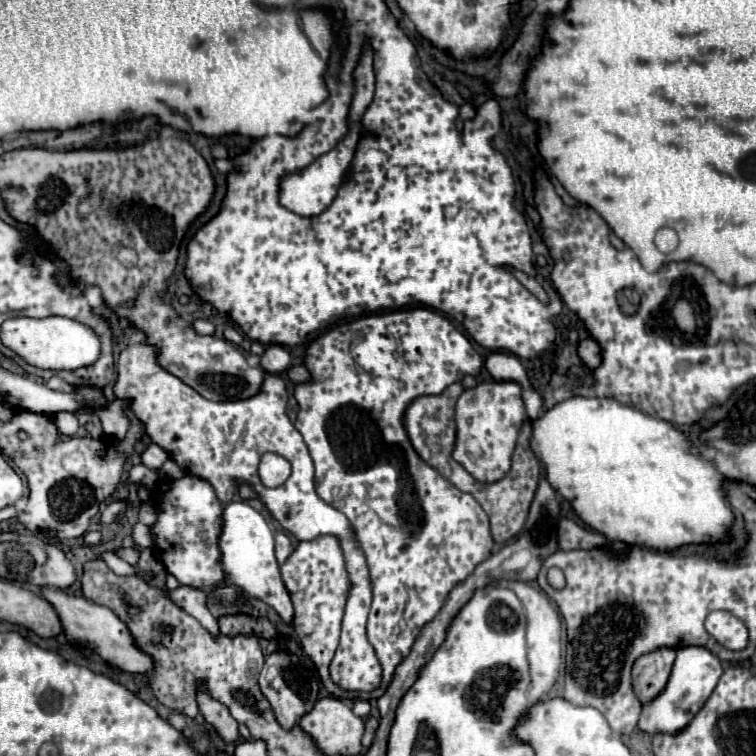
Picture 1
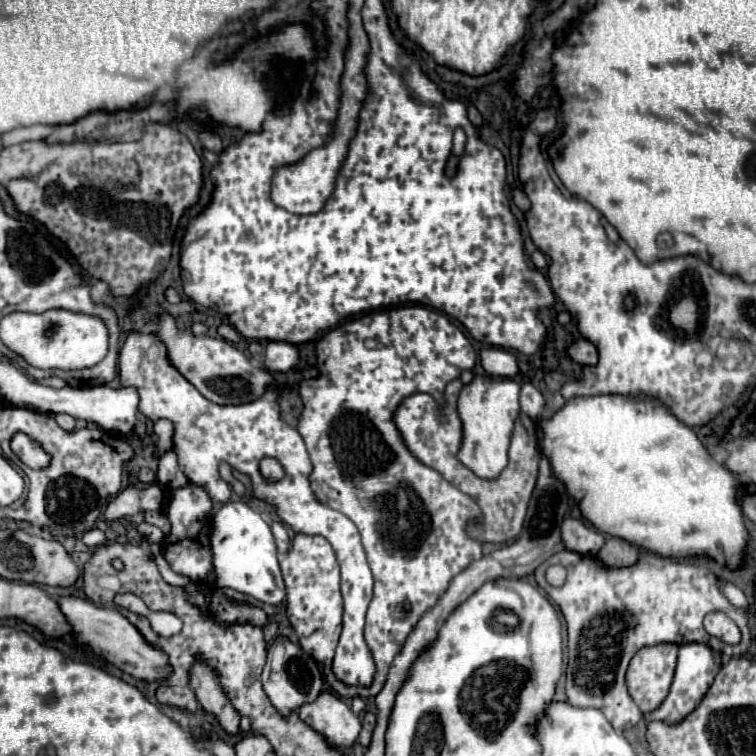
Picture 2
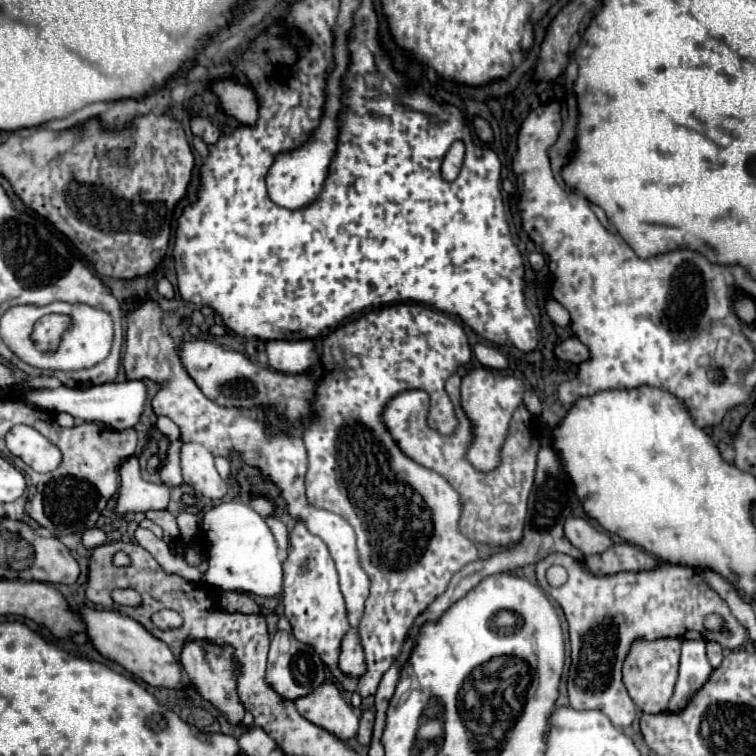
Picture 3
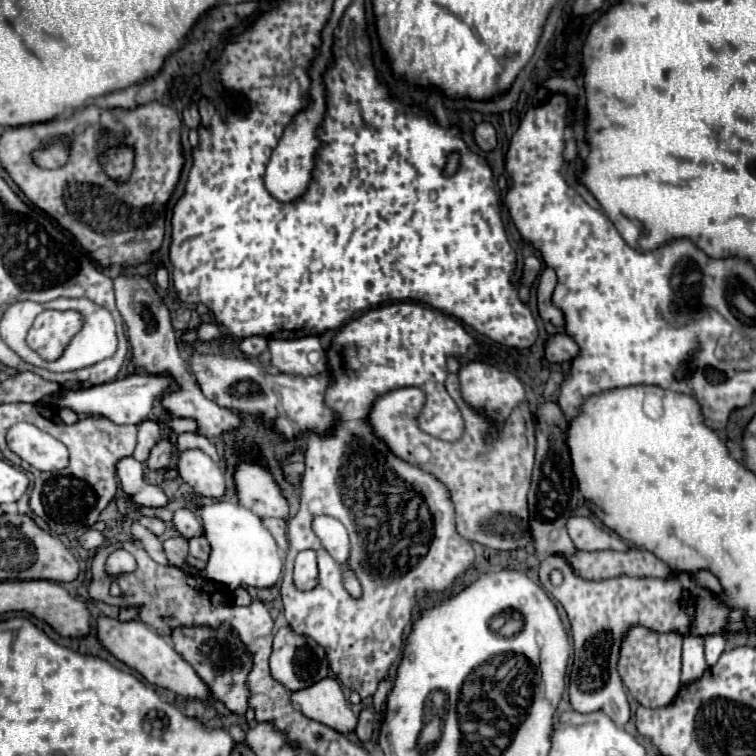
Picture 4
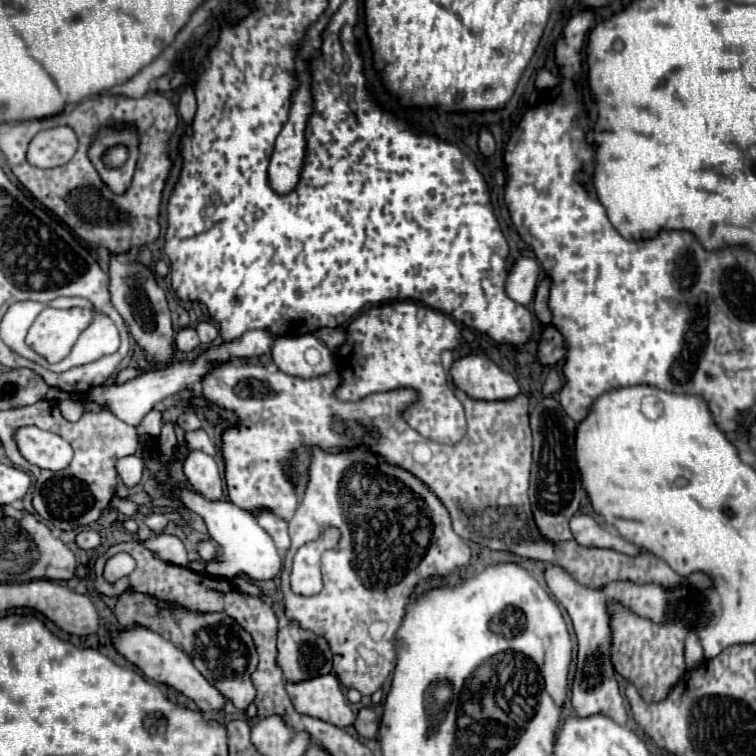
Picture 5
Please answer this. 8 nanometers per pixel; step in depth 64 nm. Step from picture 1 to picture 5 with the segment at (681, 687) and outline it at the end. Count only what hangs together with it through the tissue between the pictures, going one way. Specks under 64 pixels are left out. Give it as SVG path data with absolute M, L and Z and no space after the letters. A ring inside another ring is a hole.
M688 632L686 636L686 668L694 668L698 666L696 662L702 662L704 654L702 654L702 646L700 640L694 632Z

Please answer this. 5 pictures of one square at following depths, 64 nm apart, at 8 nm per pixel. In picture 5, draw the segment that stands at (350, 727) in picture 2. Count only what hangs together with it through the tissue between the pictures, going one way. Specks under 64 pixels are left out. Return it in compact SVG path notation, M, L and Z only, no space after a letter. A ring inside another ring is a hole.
M334 674L302 680L300 684L286 682L286 692L300 714L320 718L338 728L346 728L356 720Z

